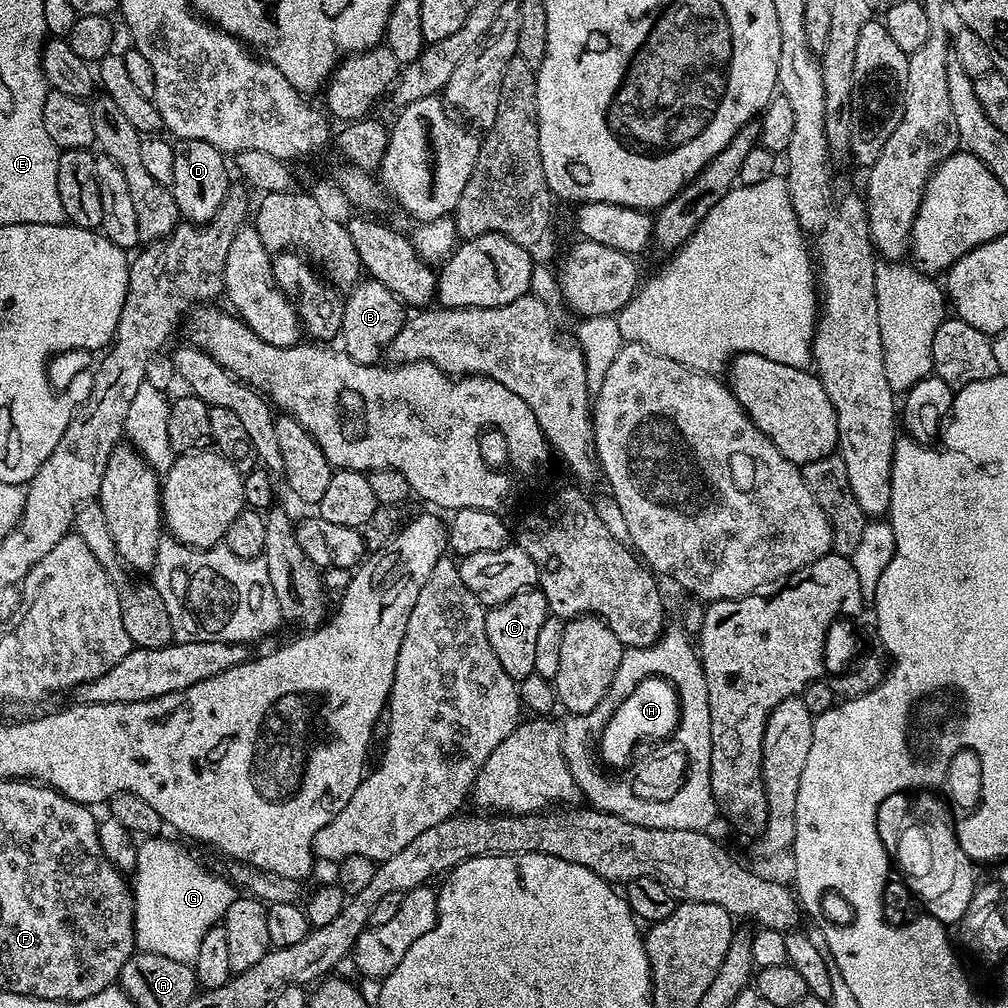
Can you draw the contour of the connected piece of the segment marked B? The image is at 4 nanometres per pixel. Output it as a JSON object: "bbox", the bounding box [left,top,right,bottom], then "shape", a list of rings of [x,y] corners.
{"bbox":[339,278,406,364],"shape":[[[371,278],[361,279],[360,283],[347,293],[344,300],[342,330],[339,334],[339,339],[344,340],[342,351],[350,358],[354,358],[354,362],[376,364],[379,356],[385,355],[395,335],[402,330],[406,319],[404,311],[406,311],[405,303],[382,282]]]}

